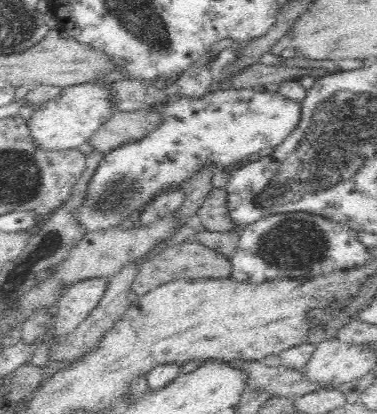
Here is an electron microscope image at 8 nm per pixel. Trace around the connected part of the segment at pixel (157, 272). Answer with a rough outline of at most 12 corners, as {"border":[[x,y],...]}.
{"border":[[190,238],[148,256],[132,289],[174,279],[227,278],[231,262]]}

